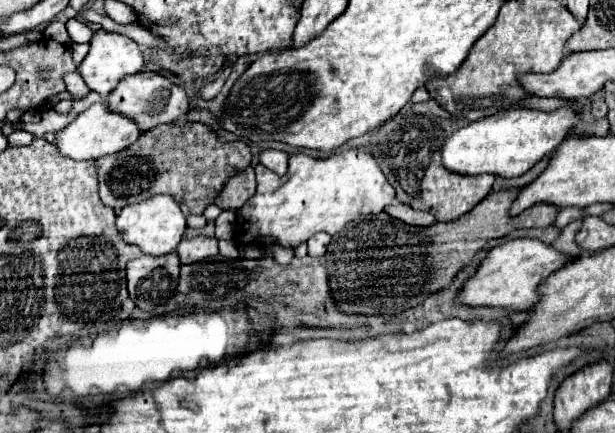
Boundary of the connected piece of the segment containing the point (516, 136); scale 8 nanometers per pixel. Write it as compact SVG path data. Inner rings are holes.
M560 107L558 111L544 113L534 109L508 109L488 119L468 123L456 129L442 145L442 165L460 175L492 173L496 177L512 179L524 175L536 161L552 153L568 131L576 125L576 113L572 107Z

